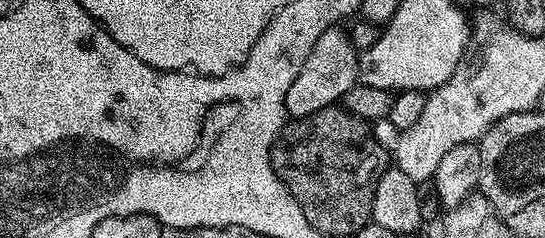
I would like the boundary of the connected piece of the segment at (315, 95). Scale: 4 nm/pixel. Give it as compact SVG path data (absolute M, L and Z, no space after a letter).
M345 28L326 29L324 35L320 35L316 39L316 47L312 47L312 55L308 55L308 59L304 59L304 67L300 67L300 73L294 75L292 87L286 89L284 103L287 118L307 117L321 109L337 106L341 102L342 96L351 87L359 84L359 56L360 53L353 49L349 32Z

